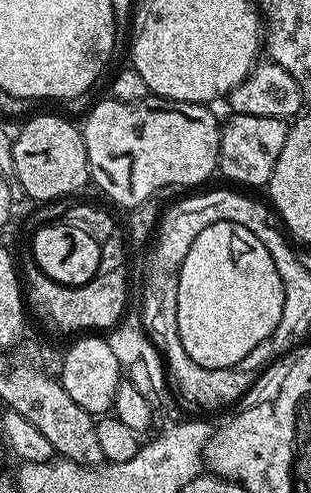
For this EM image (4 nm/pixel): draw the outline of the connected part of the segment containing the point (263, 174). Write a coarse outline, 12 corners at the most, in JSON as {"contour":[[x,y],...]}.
{"contour":[[231,113],[218,170],[242,186],[269,183],[287,123]]}

